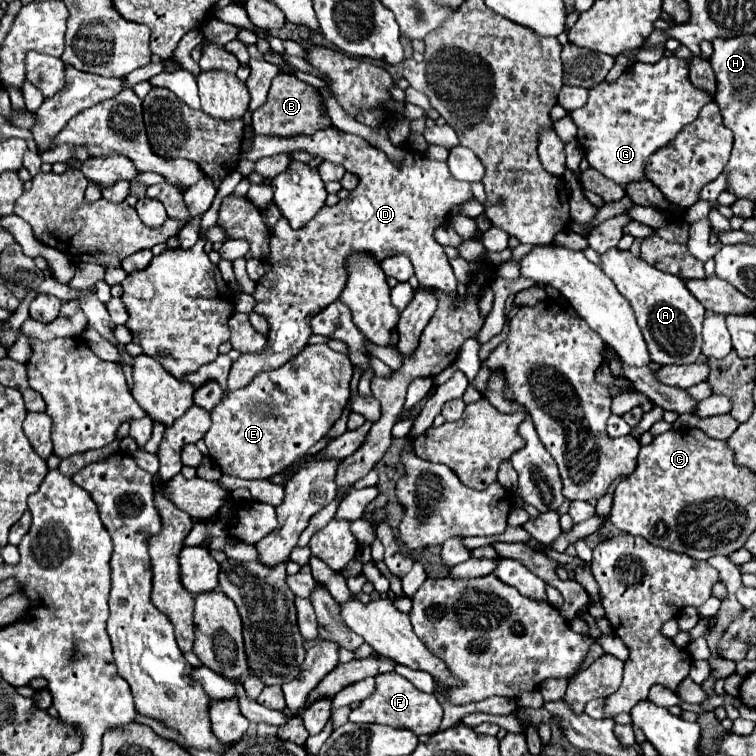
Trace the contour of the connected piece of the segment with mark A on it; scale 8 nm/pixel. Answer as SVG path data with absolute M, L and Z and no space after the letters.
M618 246L608 248L600 254L600 268L616 284L622 296L634 308L638 326L648 344L648 352L658 364L692 364L700 358L702 346L702 322L706 308L692 296L686 282L680 276L660 272L648 262L634 256L630 250L620 250Z

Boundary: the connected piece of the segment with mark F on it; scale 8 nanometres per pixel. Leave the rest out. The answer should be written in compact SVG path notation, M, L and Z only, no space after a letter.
M386 672L375 677L375 692L362 702L360 708L354 708L350 712L350 722L364 724L388 724L394 728L410 728L412 732L420 734L434 734L440 728L440 722L444 718L442 706L436 700L434 694L420 692L412 682L398 676L396 672Z

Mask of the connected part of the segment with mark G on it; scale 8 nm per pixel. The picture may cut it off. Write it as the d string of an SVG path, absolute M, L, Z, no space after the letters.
M664 56L656 64L636 62L614 84L598 84L590 90L586 106L570 112L570 118L578 126L576 140L590 166L624 186L646 178L648 158L668 146L686 124L696 120L708 102L710 96L692 88L686 60Z

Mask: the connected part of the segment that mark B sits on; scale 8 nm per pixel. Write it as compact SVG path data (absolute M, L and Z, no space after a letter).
M280 74L272 80L266 104L252 114L252 128L256 134L268 136L292 136L292 132L314 132L316 128L324 128L330 120L320 116L320 96L318 90L310 84L298 80L294 74Z

